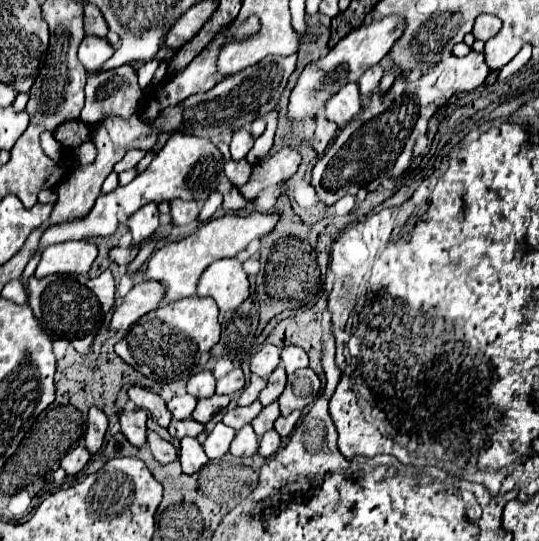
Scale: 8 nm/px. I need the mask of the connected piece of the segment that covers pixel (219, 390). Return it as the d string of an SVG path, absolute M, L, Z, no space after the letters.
M240 367L232 369L228 375L216 381L216 395L232 395L244 387L244 373Z

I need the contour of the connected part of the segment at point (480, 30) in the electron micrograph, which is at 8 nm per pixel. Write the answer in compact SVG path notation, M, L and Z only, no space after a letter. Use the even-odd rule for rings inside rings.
M482 15L482 17L476 19L474 29L472 29L472 35L474 35L474 39L488 41L488 39L492 39L494 35L498 35L500 27L502 27L500 19L494 19L492 15Z

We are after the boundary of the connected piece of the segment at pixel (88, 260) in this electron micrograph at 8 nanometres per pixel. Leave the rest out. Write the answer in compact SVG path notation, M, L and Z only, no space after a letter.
M88 239L50 245L42 251L42 259L38 263L36 277L44 277L44 275L52 275L52 273L86 275L88 269L92 267L96 255L98 255L98 249Z

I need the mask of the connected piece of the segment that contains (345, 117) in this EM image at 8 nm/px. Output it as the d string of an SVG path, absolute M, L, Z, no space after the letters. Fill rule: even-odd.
M348 83L326 101L324 109L326 109L326 117L334 121L339 129L343 129L346 123L350 123L360 113L360 105L362 99L356 83Z

